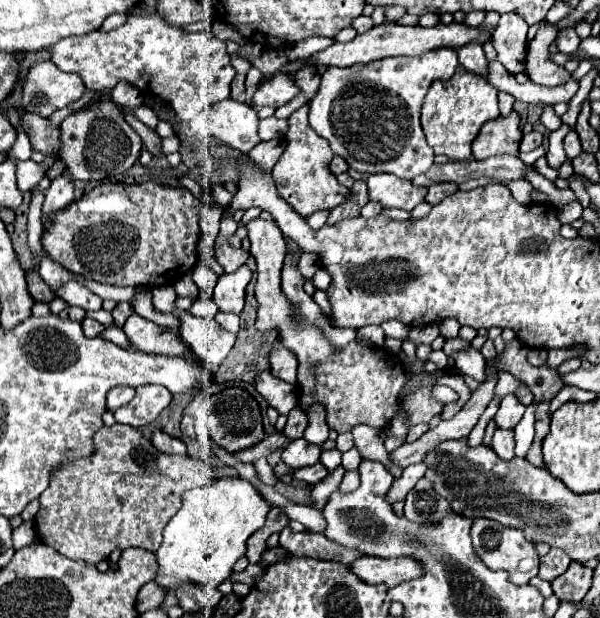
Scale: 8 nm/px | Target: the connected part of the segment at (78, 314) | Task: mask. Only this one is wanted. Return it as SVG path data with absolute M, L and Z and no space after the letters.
M69 306L63 311L61 311L59 316L63 320L73 320L73 321L81 322L86 316L86 312L85 310L79 307Z

